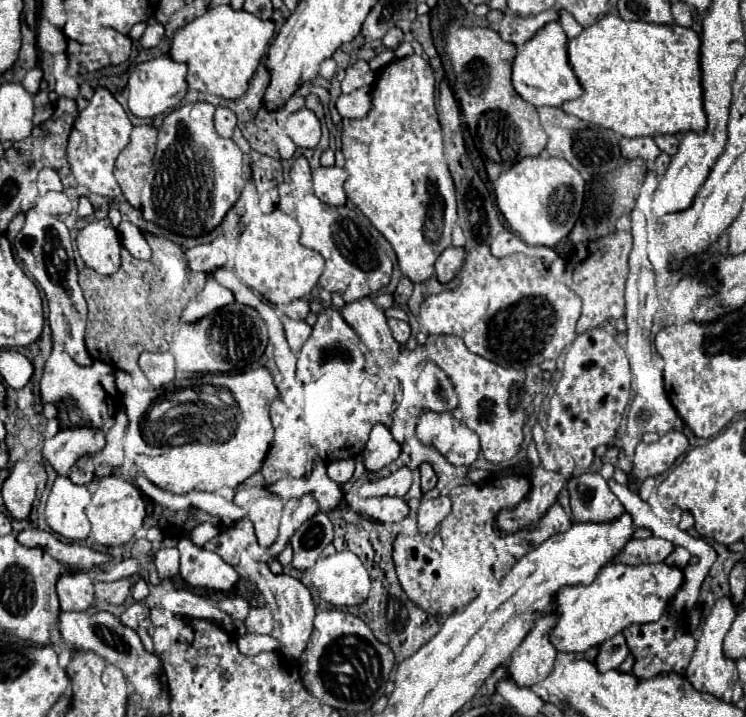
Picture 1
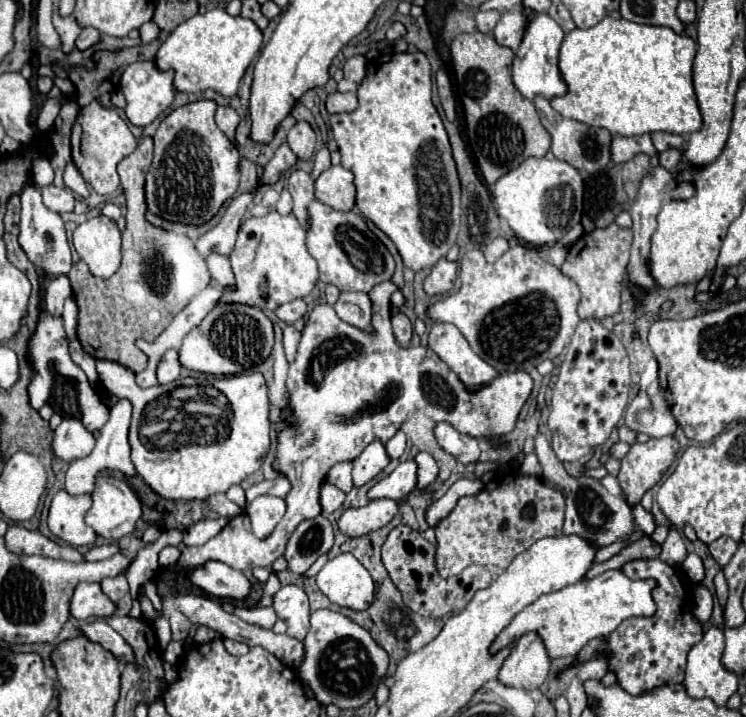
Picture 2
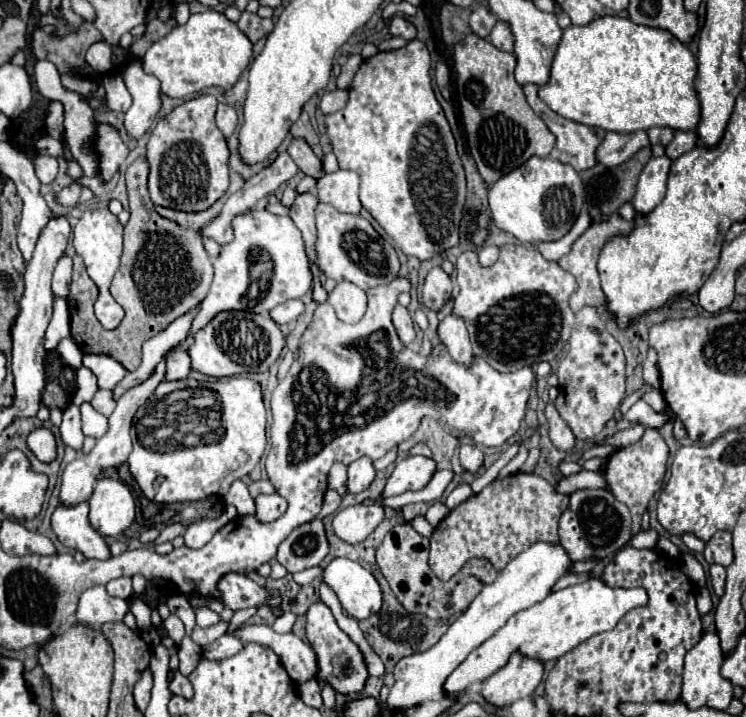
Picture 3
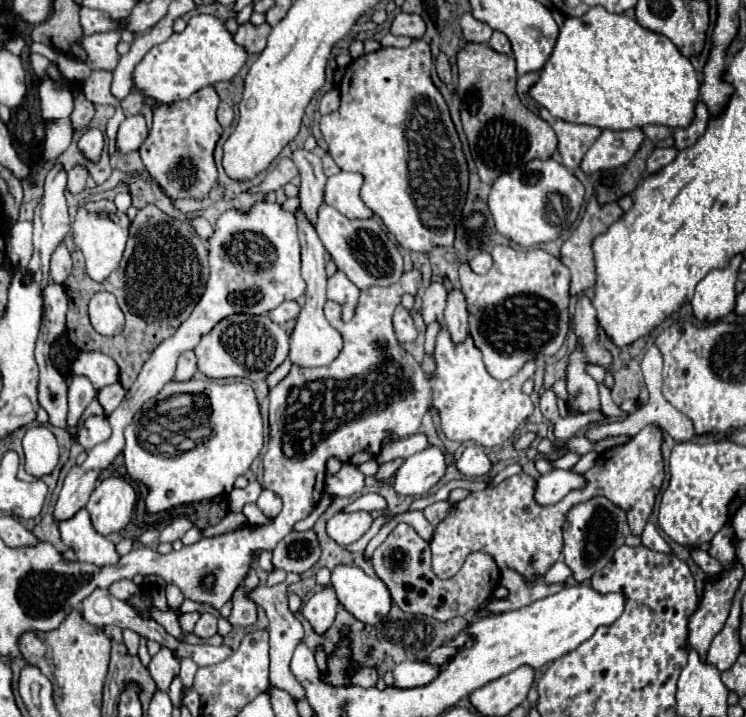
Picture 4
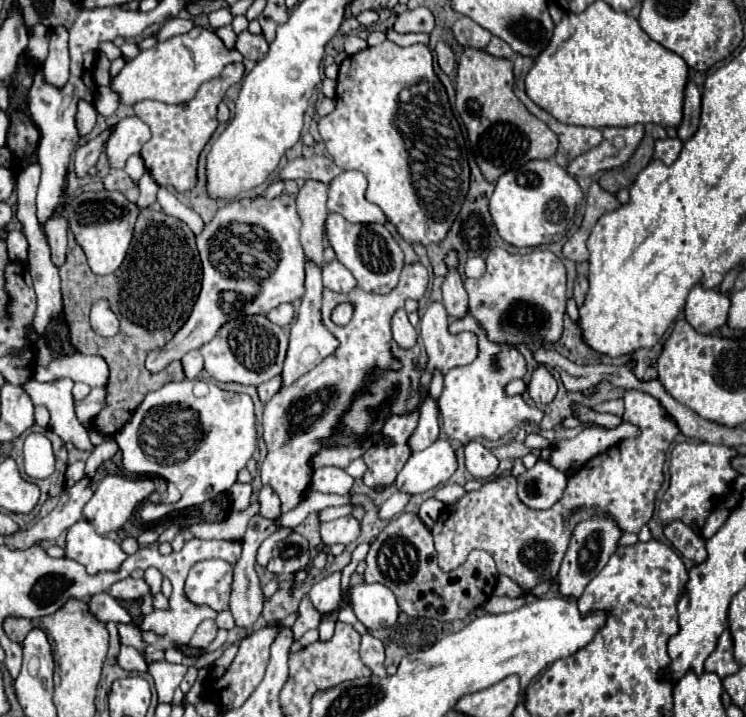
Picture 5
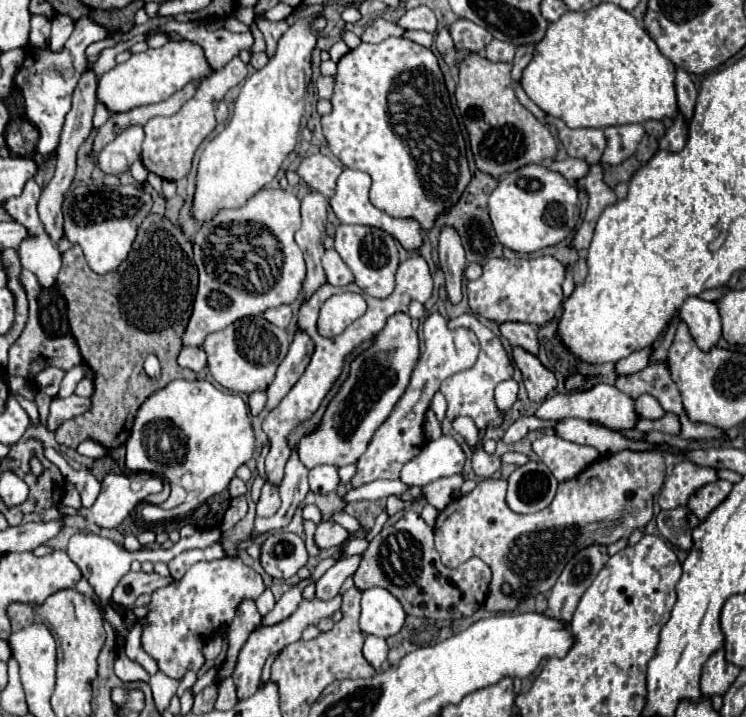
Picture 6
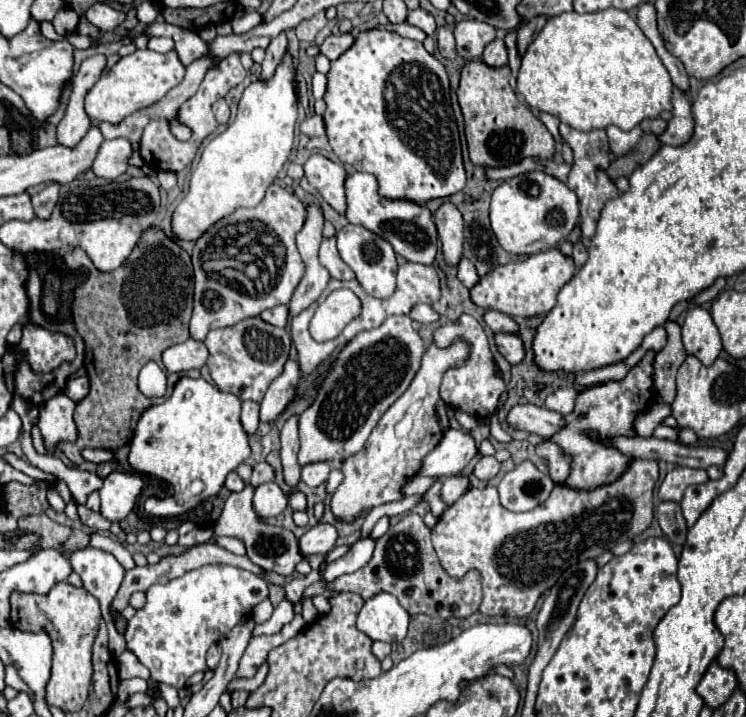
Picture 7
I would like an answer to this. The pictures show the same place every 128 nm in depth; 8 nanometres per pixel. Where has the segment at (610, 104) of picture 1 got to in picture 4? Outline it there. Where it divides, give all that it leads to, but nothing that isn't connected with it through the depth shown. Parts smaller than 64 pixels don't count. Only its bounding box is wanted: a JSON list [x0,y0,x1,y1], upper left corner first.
[530,6,700,130]

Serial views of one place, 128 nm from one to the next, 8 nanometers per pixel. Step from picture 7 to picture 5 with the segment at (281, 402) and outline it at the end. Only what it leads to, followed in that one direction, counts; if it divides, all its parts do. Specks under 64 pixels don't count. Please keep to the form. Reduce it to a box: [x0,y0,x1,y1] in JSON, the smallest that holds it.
[282,262,338,388]

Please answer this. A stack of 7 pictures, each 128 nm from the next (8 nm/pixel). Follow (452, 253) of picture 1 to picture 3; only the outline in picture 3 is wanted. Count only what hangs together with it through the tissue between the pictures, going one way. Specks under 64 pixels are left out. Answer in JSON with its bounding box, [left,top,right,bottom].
[422,268,452,312]

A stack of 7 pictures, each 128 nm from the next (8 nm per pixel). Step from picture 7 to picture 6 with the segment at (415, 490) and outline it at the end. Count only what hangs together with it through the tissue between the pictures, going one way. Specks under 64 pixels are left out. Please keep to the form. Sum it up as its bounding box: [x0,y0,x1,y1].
[344,480,408,502]

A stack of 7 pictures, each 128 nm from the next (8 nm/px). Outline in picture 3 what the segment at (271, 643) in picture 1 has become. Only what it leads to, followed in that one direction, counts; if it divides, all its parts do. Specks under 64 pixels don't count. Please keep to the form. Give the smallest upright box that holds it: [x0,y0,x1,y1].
[202,634,244,660]

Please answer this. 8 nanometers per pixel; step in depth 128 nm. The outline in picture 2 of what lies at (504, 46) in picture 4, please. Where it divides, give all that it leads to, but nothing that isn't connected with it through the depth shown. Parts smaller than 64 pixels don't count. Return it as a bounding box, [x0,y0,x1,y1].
[494,8,526,52]

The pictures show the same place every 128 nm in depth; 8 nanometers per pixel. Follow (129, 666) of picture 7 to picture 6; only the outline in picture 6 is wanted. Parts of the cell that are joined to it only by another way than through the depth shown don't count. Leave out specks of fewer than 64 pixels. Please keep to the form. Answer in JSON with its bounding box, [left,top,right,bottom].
[124,626,158,676]

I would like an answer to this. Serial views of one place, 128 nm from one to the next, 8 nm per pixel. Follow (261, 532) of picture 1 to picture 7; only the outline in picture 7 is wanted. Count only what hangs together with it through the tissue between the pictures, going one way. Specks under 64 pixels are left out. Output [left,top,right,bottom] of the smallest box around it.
[254,482,288,518]

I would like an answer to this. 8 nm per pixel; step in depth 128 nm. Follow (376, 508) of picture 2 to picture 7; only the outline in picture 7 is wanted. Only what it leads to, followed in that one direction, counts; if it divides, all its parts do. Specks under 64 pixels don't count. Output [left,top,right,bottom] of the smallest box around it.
[298,524,338,556]

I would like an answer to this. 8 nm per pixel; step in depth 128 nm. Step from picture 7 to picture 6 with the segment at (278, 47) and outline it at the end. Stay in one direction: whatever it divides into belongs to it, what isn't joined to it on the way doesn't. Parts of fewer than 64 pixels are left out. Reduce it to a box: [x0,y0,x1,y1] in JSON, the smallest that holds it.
[256,20,288,58]

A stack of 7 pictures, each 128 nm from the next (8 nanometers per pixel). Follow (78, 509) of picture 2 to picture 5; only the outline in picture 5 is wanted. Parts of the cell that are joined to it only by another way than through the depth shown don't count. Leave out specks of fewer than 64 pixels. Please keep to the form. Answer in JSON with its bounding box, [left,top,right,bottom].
[66,520,128,574]

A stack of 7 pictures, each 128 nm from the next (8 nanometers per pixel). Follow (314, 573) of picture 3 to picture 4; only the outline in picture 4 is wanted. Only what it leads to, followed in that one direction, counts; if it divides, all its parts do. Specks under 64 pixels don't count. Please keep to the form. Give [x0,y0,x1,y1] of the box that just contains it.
[250,573,305,700]

